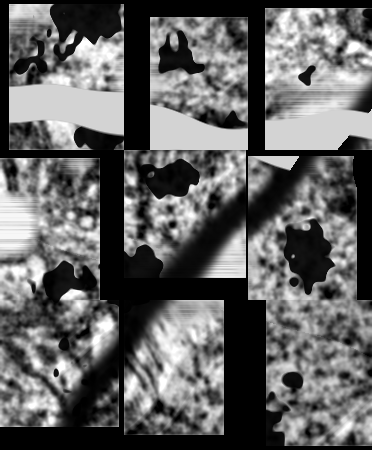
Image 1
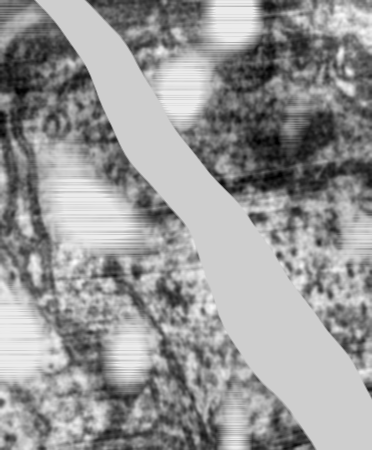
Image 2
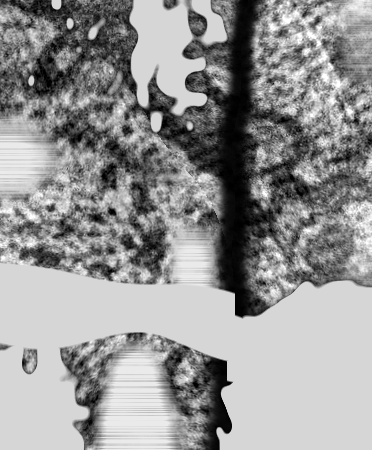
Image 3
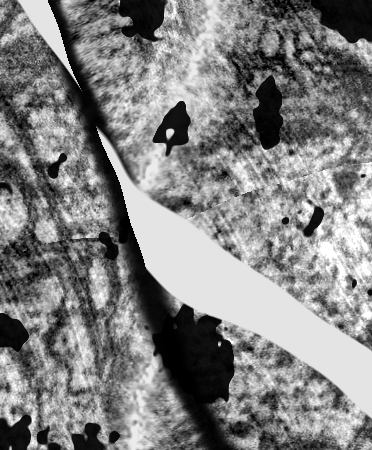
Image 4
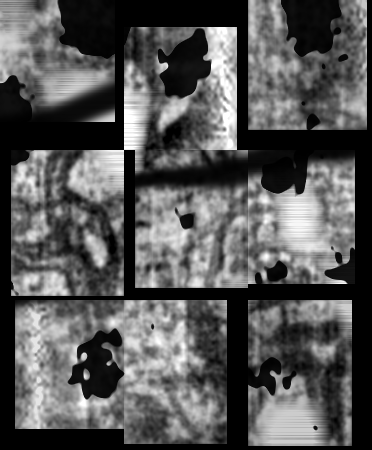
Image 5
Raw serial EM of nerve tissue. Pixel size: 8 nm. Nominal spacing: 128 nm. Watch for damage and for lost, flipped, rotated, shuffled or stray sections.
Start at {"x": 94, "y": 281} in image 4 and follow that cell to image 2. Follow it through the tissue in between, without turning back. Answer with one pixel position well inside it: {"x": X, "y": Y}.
{"x": 34, "y": 269}

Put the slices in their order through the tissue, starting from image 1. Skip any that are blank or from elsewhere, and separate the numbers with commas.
1, 4, 2, 5, 3

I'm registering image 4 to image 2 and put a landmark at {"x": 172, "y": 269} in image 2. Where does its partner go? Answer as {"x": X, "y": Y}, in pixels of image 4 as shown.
{"x": 216, "y": 222}

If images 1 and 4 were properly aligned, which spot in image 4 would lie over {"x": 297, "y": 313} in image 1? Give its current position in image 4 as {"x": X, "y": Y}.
{"x": 340, "y": 290}

